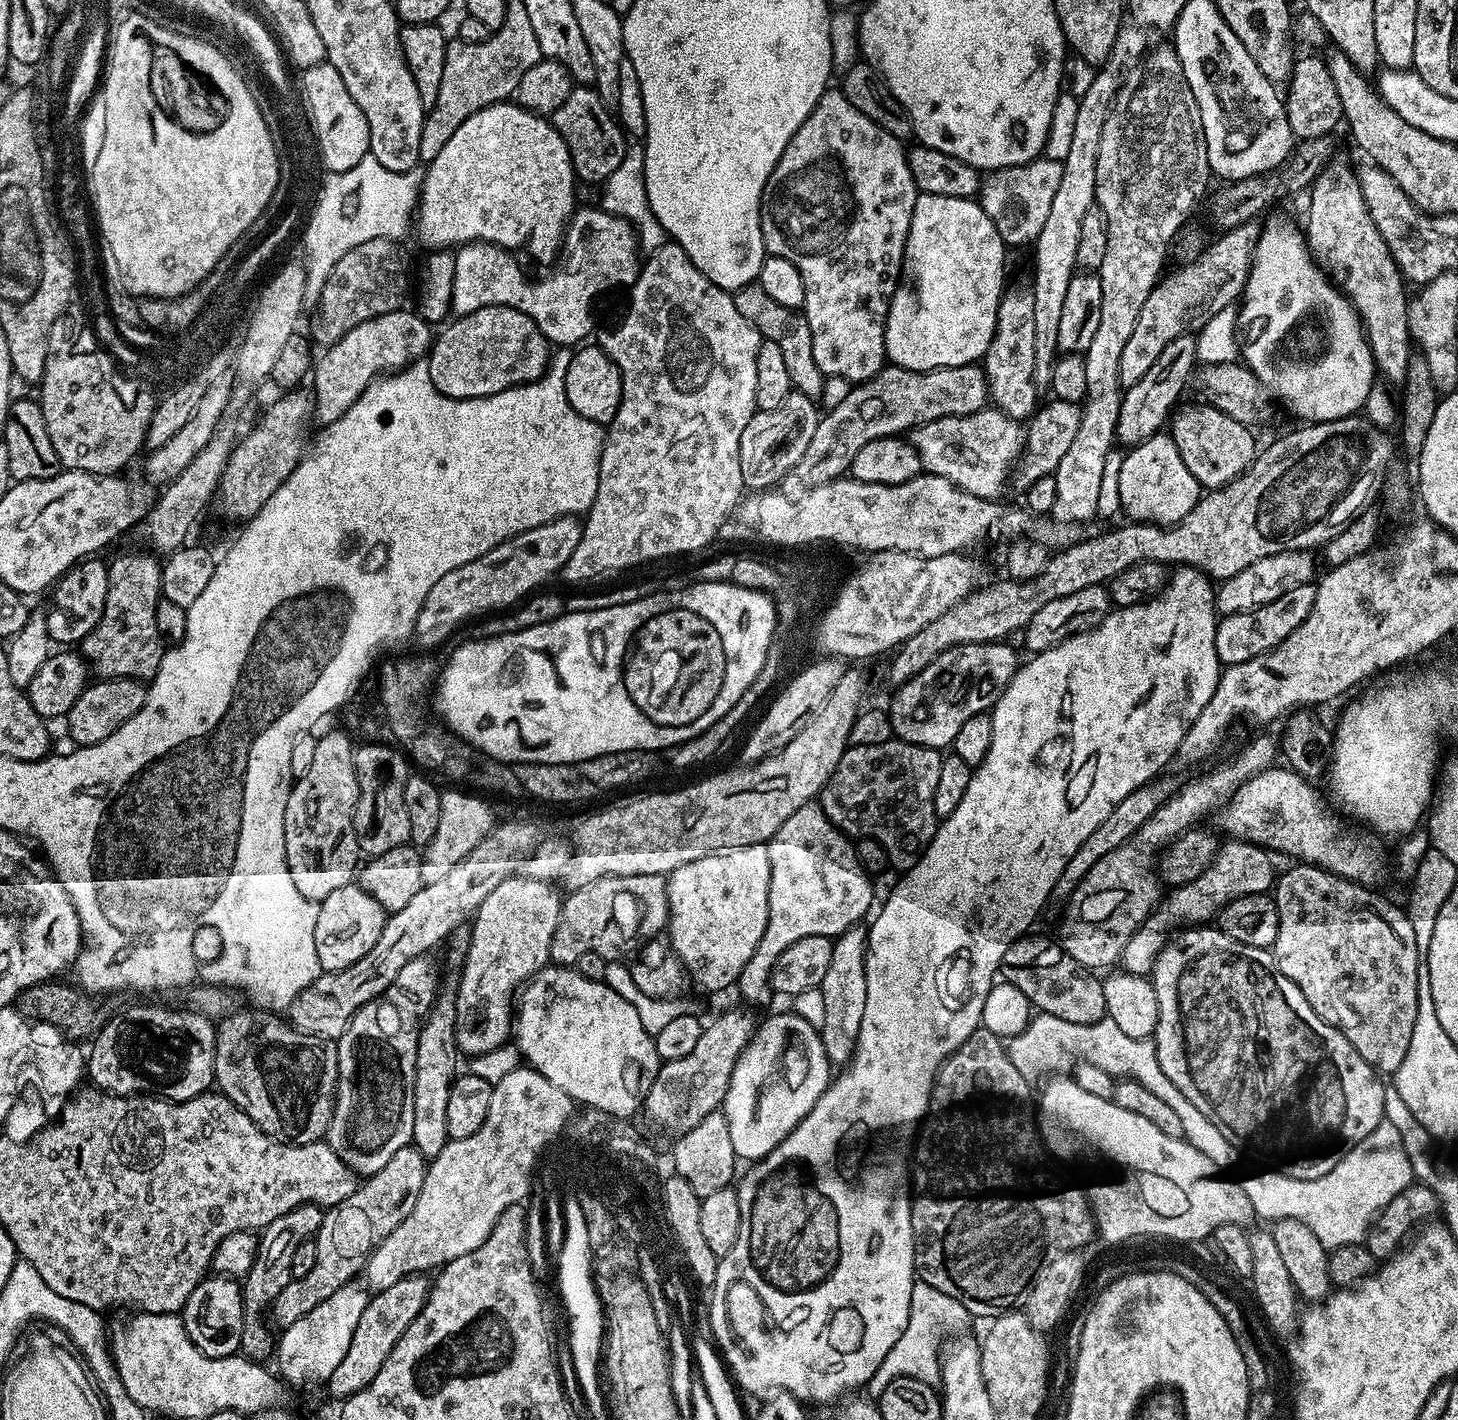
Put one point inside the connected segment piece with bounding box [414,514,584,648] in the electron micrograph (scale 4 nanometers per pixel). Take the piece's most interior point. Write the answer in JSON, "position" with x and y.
{"position":[503,577]}

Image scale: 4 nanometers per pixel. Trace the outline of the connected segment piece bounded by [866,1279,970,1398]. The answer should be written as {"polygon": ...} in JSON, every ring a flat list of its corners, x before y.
{"polygon":[[917,1279,912,1285,912,1297,910,1298,910,1318,908,1319,906,1330,902,1330,902,1338,898,1338,898,1342,894,1342,894,1346,890,1350,890,1354,886,1354,886,1358,882,1358,882,1366,878,1370,874,1370,874,1374,868,1379,866,1392,869,1392,869,1394,867,1393,867,1395,872,1398,879,1398,879,1396,882,1394,882,1390,886,1390,886,1386,890,1386,890,1382,894,1382,894,1378,902,1378,903,1376,909,1376,910,1378,914,1378,915,1380,924,1380,927,1384,931,1384,933,1386,939,1385,940,1350,942,1347,942,1341,940,1341,940,1331,942,1331,944,1328,944,1320,948,1320,948,1328,950,1331,957,1331,956,1333,959,1333,961,1330,964,1330,959,1330,959,1328,966,1327,968,1324,968,1320,970,1321,970,1314,954,1298,950,1298,950,1294,942,1294,942,1290,934,1290,934,1286,930,1286,925,1282,925,1280]]}

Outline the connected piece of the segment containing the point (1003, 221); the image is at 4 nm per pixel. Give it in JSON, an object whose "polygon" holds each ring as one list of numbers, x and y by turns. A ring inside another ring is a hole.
{"polygon":[[1037,158,1028,164,1013,168,997,168,983,177,978,193,981,210,994,222,1005,245,1035,241,1049,217,1054,194,1062,180,1063,163,1058,160]]}

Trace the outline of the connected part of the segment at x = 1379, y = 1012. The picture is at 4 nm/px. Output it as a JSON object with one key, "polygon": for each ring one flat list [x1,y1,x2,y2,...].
{"polygon":[[1300,862,1295,865,1289,872,1281,871,1274,885,1274,899,1276,909,1278,910,1278,938,1271,946,1272,957,1276,960,1278,970,1306,994,1306,1002,1322,1019,1334,1026,1366,1058,1366,1062,1377,1073,1388,1074,1395,1073,1398,1066,1402,1066,1402,1058,1406,1058,1406,1050,1410,1050,1410,1038,1414,1034,1414,1022,1418,1018,1418,946,1415,945,1414,929,1410,924,1410,918,1403,907,1391,904,1384,896,1379,896,1376,892,1371,892,1371,887,1365,886,1354,880,1346,880,1342,876,1335,875,1311,862]]}

